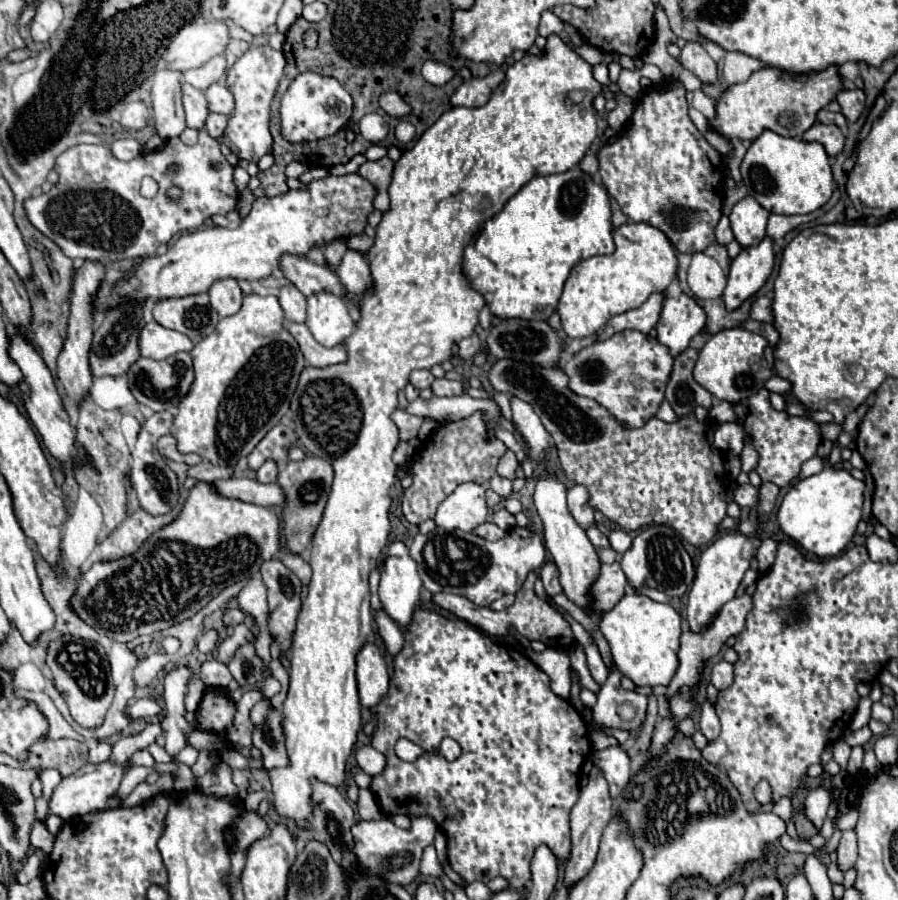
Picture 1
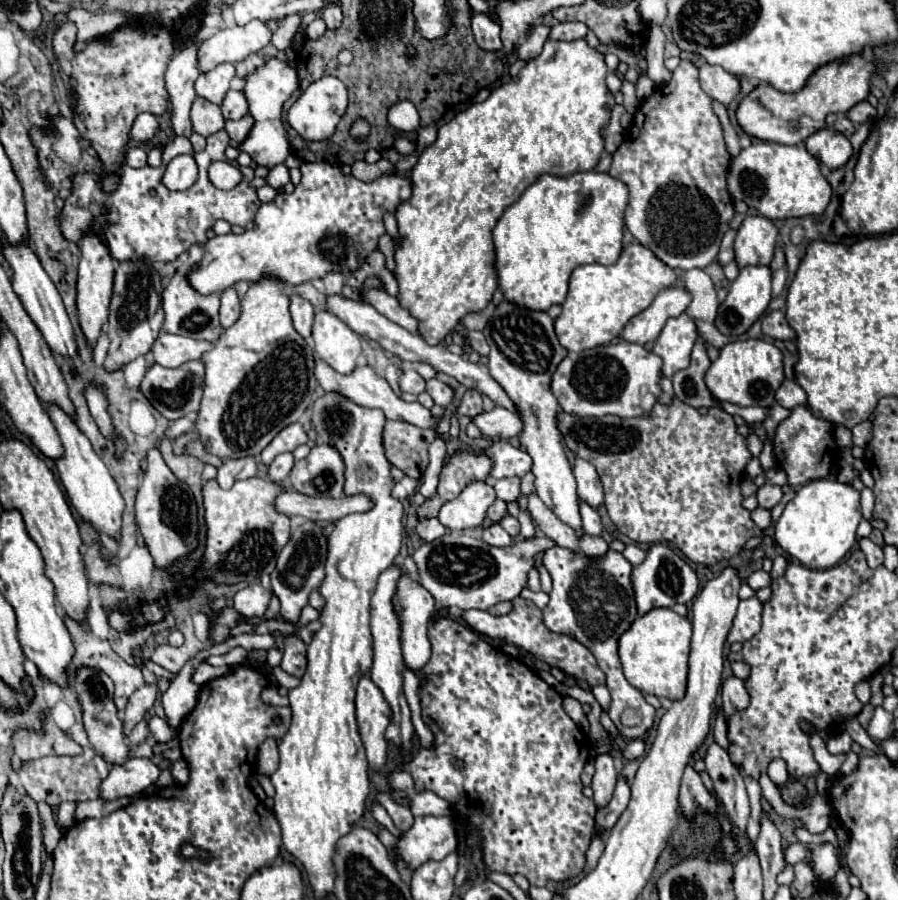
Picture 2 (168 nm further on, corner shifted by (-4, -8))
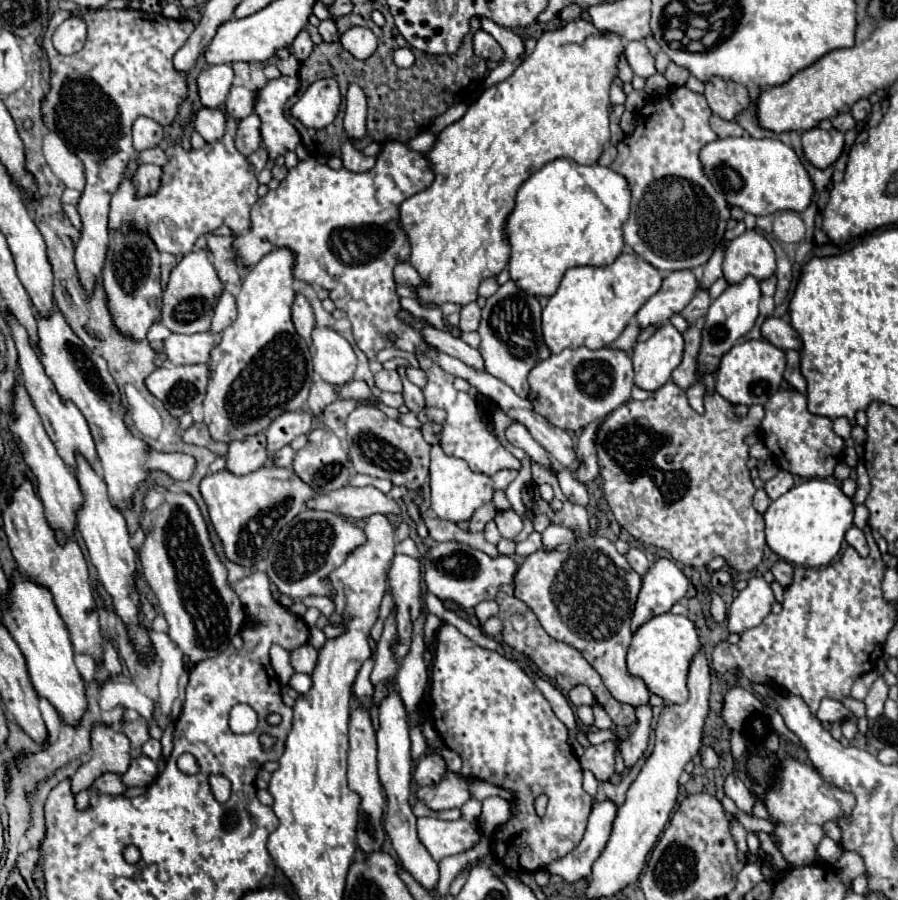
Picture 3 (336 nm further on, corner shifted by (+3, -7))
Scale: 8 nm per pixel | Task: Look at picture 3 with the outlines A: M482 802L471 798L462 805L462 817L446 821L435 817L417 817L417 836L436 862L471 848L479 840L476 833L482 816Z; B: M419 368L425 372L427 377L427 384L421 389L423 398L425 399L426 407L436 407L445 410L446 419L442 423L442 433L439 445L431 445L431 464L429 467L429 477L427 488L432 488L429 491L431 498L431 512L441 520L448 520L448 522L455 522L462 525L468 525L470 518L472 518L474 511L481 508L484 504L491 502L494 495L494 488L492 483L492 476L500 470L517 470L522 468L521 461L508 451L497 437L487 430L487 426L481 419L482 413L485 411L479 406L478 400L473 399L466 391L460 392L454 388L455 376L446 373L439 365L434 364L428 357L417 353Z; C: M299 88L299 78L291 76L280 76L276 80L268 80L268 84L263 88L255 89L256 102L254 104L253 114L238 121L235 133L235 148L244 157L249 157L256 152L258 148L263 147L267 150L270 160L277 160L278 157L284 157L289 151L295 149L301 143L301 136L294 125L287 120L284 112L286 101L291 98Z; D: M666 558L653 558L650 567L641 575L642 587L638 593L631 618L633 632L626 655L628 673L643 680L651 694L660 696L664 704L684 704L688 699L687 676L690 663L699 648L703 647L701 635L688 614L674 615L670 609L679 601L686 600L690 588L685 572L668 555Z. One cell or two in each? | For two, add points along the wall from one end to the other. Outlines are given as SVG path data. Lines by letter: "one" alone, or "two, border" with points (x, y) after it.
A: one
B: two, border (439, 444), (441, 449), (448, 455), (459, 457), (474, 471), (491, 476)
C: two, border (253, 113), (259, 117), (260, 121), (261, 146)
D: two, border (669, 611), (653, 615), (644, 621), (635, 632)

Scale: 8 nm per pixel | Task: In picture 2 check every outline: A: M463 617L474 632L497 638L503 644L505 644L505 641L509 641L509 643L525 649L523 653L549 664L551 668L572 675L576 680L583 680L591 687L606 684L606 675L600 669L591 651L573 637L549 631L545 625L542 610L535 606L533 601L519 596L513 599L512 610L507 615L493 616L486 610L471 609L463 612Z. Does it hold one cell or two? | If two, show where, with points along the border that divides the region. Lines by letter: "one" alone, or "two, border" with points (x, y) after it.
A: one

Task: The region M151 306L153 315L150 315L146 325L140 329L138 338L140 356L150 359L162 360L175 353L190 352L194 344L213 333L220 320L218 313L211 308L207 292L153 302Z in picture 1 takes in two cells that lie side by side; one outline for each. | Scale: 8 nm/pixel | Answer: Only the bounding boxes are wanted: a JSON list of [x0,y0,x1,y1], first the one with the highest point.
[[151,292,220,344],[138,318,194,360]]

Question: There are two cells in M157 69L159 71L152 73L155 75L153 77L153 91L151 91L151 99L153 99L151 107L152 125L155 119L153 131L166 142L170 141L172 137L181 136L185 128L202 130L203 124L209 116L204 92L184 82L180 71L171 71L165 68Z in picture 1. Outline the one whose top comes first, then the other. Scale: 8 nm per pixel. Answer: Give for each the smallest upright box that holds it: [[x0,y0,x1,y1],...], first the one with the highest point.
[[151,68,186,142],[182,82,209,130]]

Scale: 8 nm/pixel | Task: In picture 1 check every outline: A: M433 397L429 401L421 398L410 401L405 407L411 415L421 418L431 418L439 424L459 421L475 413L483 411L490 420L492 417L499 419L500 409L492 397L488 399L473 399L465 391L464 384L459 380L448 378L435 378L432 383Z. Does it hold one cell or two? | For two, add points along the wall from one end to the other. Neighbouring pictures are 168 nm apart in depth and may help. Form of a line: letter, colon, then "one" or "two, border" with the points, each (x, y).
A: two, border (463, 391), (458, 395), (434, 396)

